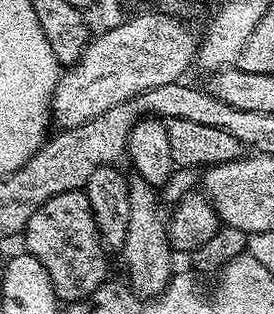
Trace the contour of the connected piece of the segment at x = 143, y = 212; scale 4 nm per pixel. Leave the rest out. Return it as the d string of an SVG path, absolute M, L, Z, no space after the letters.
M128 178L129 185L129 225L121 248L123 263L127 266L126 278L129 285L140 297L156 297L167 287L173 276L171 255L173 248L167 235L167 225L164 216L159 216L160 200L156 188L150 187L143 179Z

